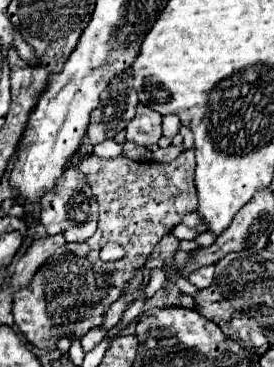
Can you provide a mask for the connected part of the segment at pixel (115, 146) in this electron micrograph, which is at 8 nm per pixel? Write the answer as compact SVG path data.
M106 139L103 143L99 143L99 145L95 145L95 147L93 147L93 153L103 158L117 157L119 153L122 153L122 151L123 146L114 141L114 139Z

